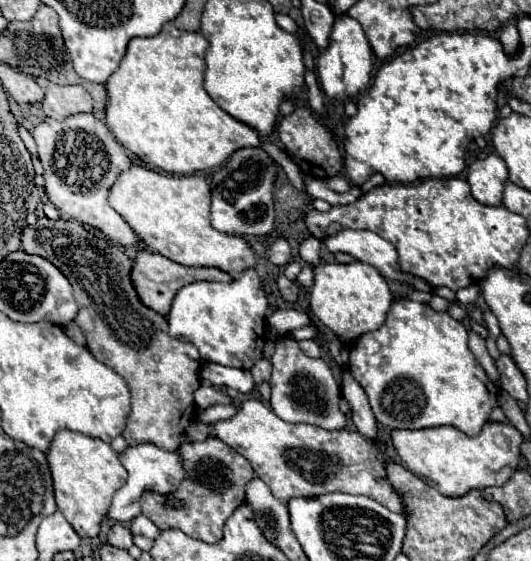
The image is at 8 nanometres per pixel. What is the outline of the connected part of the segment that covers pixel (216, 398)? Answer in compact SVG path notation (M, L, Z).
M201 386L195 392L195 402L199 408L207 408L209 404L229 404L231 398L221 390L215 390L211 386Z

